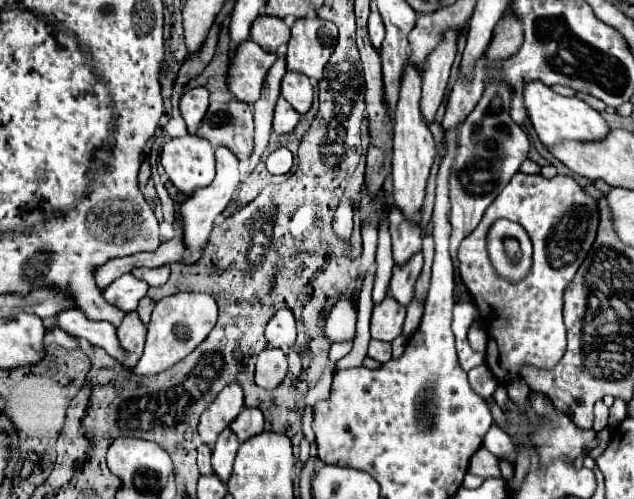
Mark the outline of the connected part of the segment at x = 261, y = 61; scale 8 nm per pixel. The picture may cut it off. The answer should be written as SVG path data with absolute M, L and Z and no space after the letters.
M252 40L242 42L230 58L226 84L228 90L246 104L254 104L260 96L266 72L276 62L276 54L264 52Z

